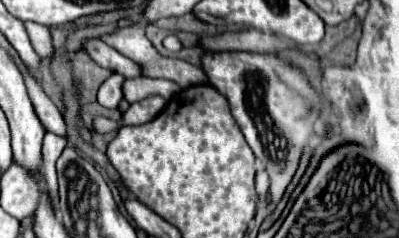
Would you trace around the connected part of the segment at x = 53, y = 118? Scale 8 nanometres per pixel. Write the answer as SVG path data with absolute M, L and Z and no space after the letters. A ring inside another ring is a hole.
M24 71L24 77L28 81L28 93L32 99L32 105L36 109L38 119L44 123L44 127L60 137L68 137L66 133L66 123L62 113L58 111L58 107L44 95L44 91L40 91L40 87L36 87L36 83L32 83L32 77L28 75L28 71Z

